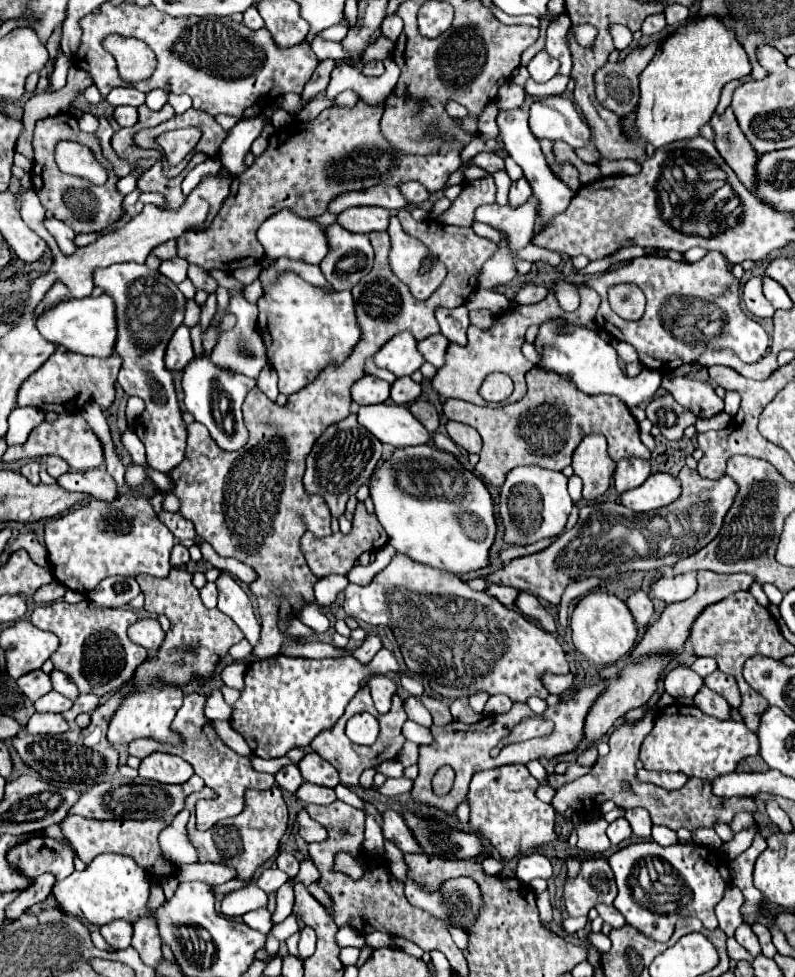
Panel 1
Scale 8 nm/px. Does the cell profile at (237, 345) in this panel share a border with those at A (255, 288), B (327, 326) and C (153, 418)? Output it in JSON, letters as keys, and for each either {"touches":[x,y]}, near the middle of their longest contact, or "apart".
{"A":{"touches":[248,300]},"B":{"touches":[266,353]},"C":"apart"}

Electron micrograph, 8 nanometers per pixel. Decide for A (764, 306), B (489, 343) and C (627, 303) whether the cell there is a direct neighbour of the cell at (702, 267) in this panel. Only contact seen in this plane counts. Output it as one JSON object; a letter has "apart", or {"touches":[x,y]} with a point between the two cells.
{"A":{"touches":[742,303]},"B":{"touches":[599,302]},"C":{"touches":[619,314]}}

